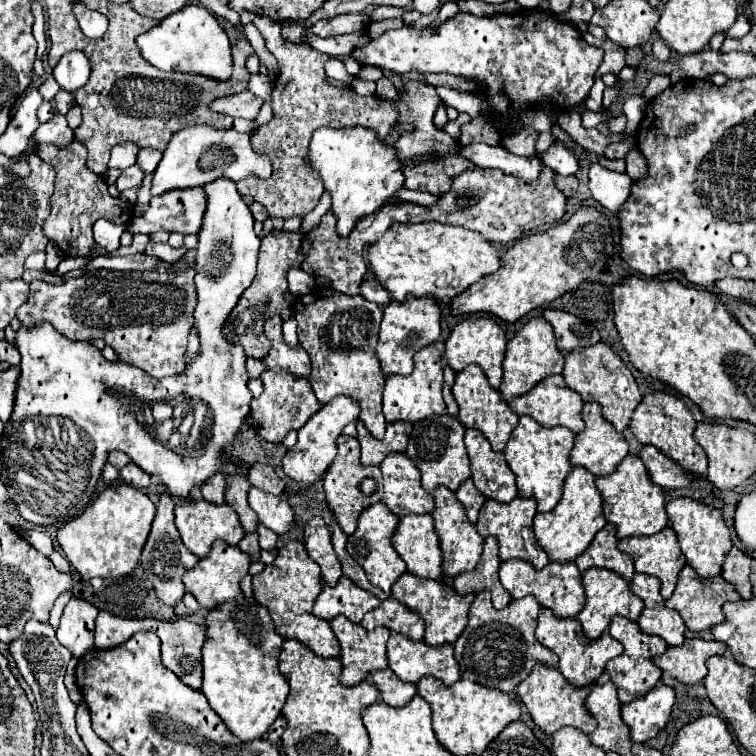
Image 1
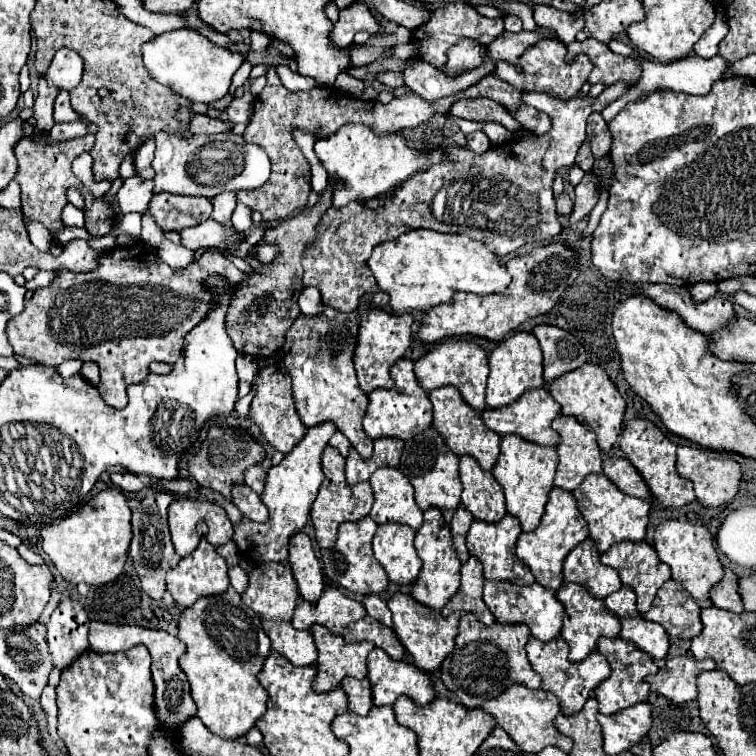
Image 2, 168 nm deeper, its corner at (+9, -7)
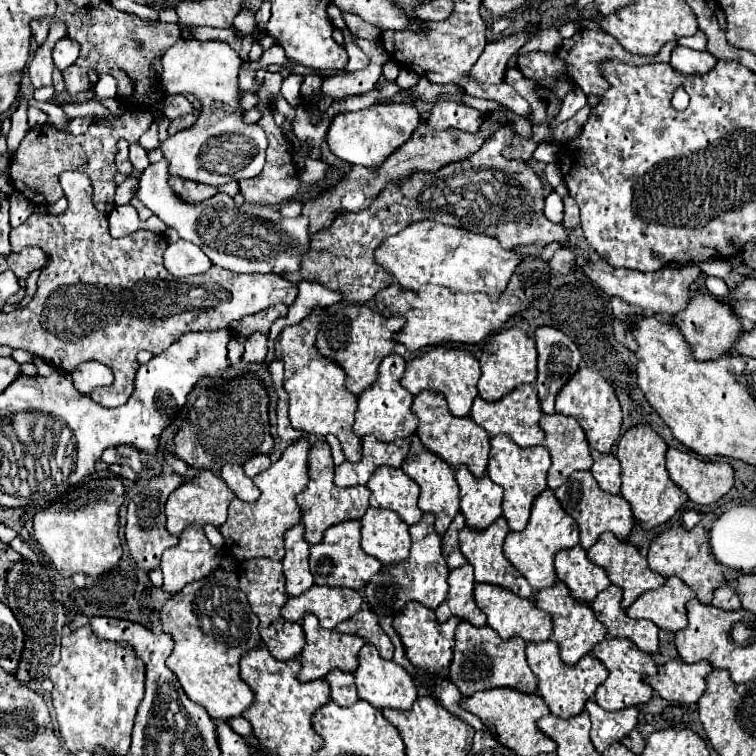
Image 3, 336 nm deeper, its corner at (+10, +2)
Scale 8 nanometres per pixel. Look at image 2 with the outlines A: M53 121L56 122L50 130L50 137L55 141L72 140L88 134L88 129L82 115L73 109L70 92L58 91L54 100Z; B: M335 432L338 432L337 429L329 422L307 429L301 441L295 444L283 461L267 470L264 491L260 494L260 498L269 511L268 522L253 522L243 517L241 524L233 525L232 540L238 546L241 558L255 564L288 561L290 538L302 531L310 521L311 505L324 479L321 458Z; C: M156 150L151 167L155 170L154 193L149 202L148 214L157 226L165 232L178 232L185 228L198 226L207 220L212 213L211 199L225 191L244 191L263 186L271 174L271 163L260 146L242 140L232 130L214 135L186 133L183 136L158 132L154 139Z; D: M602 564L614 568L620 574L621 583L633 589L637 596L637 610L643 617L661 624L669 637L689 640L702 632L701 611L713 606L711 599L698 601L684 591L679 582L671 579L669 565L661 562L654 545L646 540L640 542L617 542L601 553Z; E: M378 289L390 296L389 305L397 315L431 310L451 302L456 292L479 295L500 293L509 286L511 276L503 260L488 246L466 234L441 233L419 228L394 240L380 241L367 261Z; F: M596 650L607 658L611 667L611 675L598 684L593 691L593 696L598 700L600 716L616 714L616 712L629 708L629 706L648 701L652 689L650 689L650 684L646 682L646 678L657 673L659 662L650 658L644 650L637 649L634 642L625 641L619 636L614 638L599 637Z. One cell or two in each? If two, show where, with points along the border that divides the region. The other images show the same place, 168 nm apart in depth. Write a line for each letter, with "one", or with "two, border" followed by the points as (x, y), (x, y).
A: two, border (83, 120), (69, 121), (56, 123)
B: one
C: two, border (154, 193), (167, 191), (169, 193), (185, 195), (201, 195), (210, 199)
D: two, border (670, 579), (656, 592), (652, 604), (644, 614)
E: one
F: one

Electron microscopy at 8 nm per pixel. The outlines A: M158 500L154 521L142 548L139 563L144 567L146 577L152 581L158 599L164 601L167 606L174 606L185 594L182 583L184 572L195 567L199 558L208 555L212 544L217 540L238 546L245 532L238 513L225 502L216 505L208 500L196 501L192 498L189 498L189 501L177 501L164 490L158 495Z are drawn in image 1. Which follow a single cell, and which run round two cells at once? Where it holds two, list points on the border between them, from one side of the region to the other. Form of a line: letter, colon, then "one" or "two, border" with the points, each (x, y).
A: two, border (176, 500), (173, 508), (174, 523), (181, 541), (199, 557)

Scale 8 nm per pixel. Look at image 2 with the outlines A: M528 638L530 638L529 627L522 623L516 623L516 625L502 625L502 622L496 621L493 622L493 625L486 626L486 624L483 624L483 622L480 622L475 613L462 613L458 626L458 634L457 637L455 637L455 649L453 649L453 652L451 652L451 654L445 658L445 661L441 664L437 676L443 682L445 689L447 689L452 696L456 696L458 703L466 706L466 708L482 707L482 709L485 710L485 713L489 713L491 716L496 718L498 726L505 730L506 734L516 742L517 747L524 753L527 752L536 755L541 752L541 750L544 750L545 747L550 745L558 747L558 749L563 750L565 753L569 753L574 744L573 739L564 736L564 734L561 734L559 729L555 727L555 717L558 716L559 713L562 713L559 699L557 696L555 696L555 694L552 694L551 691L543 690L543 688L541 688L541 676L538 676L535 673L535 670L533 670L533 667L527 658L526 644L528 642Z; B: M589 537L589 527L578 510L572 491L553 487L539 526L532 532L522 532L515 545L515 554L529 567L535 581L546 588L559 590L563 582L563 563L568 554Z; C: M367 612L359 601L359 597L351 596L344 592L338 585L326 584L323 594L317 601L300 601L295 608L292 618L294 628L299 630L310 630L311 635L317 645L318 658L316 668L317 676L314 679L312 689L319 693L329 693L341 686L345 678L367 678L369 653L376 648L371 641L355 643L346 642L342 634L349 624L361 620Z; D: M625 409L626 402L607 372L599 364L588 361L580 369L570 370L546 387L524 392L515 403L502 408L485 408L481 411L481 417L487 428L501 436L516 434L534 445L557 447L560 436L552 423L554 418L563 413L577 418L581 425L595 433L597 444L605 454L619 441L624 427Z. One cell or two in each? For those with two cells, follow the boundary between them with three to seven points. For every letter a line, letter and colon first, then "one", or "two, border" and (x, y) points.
A: two, border (540, 688), (530, 688), (521, 683), (514, 683), (499, 694), (489, 698), (482, 706)
B: one
C: two, border (310, 629), (315, 623), (320, 623), (333, 633), (341, 635)
D: two, border (546, 387), (546, 390), (560, 406), (562, 412)

